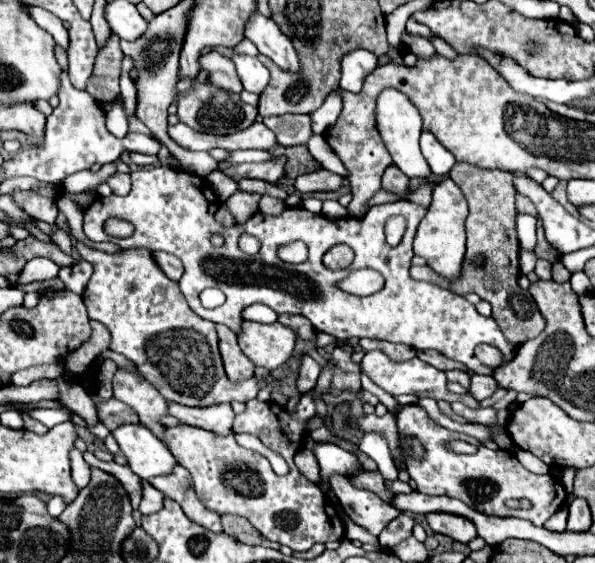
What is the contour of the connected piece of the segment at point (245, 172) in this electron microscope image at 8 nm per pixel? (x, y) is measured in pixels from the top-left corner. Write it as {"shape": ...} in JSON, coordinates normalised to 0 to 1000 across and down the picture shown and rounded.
{"shape":[[[482,277],[452,284],[452,288],[435,288],[435,291],[402,291],[402,295],[371,295],[368,302],[378,306],[382,313],[392,313],[395,320],[405,316],[435,316],[449,323],[469,323],[482,309]]]}

